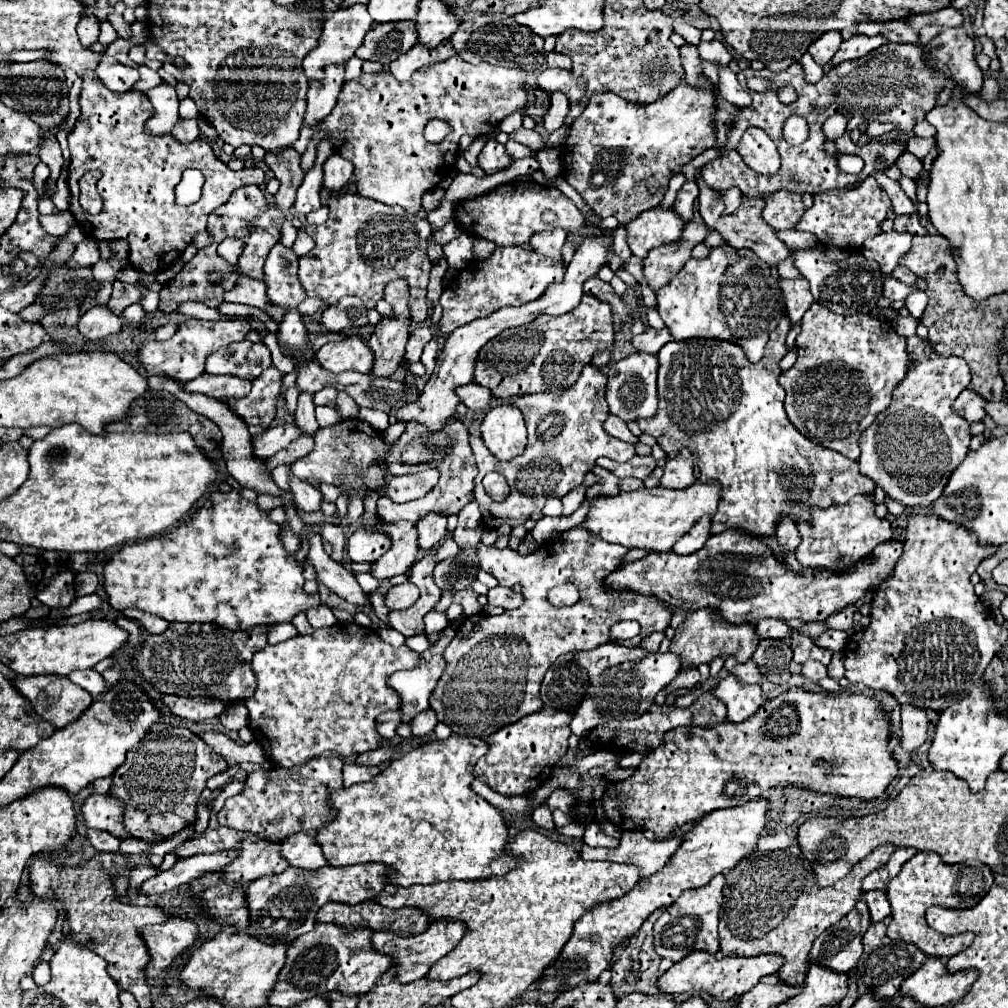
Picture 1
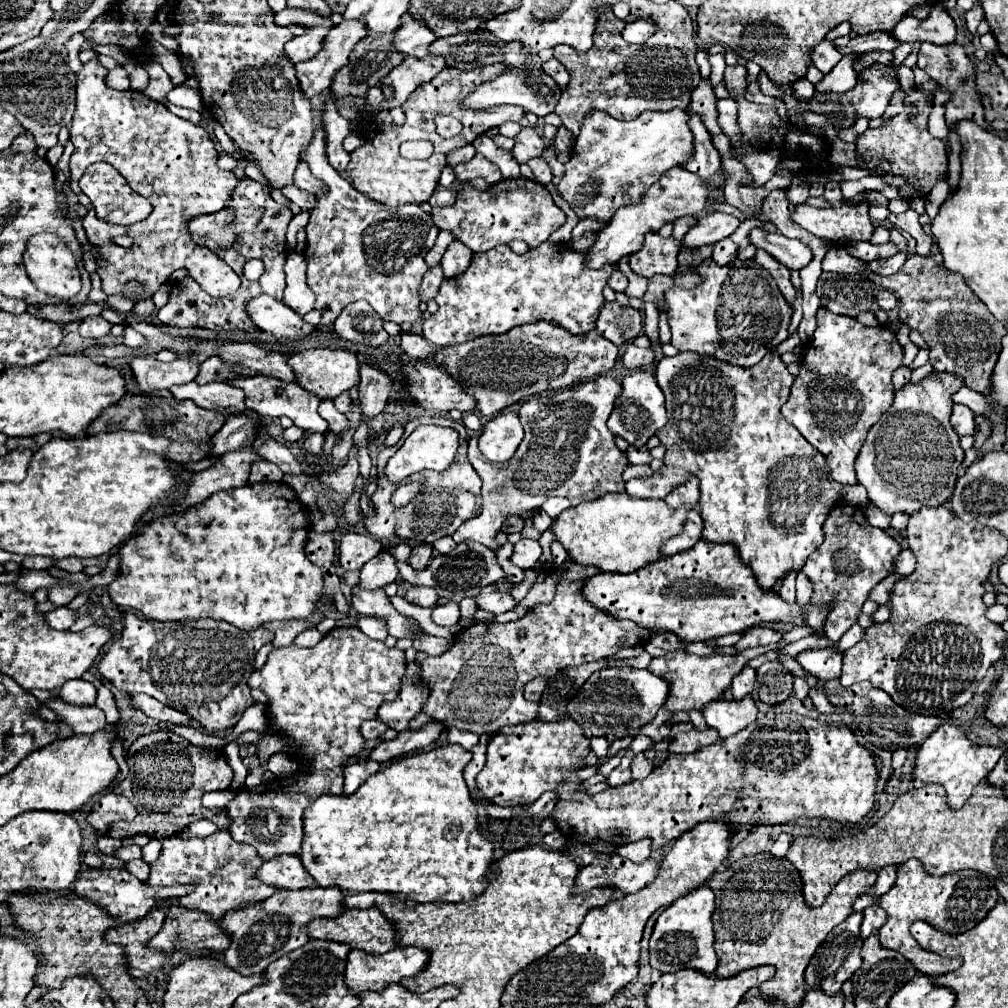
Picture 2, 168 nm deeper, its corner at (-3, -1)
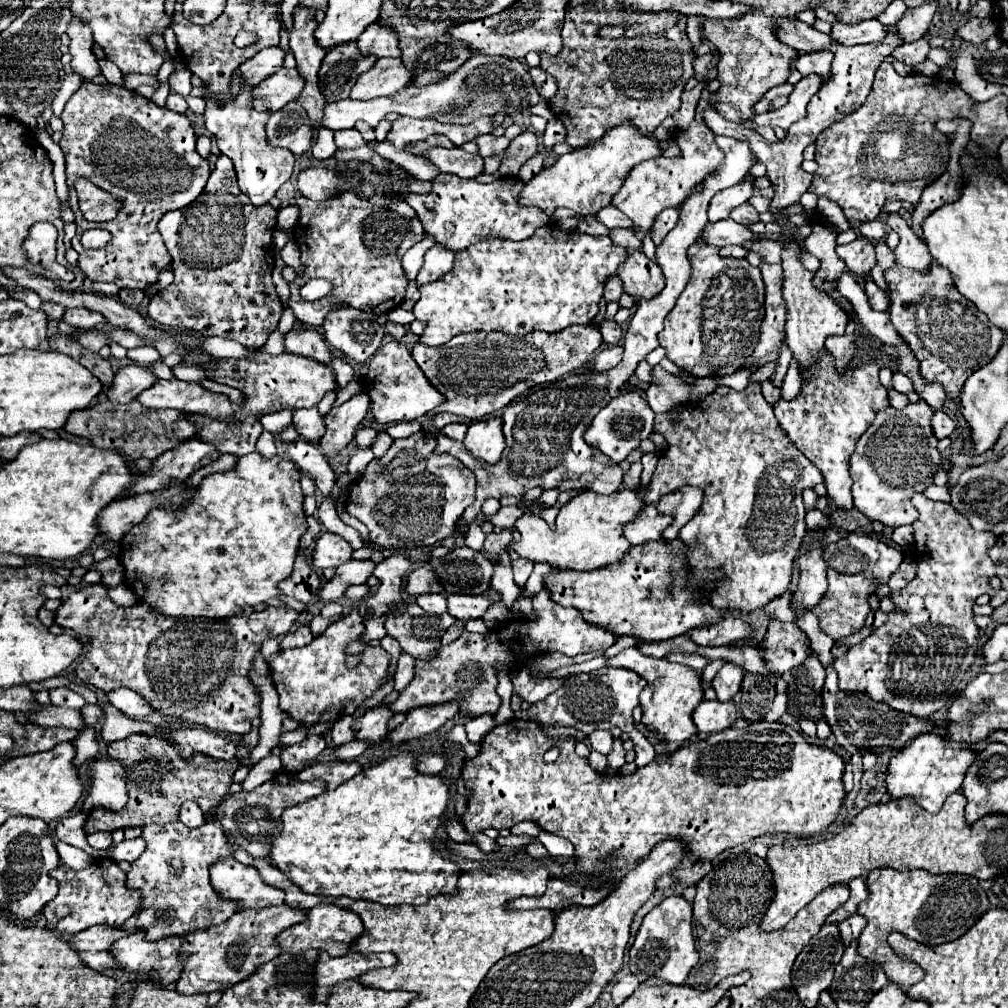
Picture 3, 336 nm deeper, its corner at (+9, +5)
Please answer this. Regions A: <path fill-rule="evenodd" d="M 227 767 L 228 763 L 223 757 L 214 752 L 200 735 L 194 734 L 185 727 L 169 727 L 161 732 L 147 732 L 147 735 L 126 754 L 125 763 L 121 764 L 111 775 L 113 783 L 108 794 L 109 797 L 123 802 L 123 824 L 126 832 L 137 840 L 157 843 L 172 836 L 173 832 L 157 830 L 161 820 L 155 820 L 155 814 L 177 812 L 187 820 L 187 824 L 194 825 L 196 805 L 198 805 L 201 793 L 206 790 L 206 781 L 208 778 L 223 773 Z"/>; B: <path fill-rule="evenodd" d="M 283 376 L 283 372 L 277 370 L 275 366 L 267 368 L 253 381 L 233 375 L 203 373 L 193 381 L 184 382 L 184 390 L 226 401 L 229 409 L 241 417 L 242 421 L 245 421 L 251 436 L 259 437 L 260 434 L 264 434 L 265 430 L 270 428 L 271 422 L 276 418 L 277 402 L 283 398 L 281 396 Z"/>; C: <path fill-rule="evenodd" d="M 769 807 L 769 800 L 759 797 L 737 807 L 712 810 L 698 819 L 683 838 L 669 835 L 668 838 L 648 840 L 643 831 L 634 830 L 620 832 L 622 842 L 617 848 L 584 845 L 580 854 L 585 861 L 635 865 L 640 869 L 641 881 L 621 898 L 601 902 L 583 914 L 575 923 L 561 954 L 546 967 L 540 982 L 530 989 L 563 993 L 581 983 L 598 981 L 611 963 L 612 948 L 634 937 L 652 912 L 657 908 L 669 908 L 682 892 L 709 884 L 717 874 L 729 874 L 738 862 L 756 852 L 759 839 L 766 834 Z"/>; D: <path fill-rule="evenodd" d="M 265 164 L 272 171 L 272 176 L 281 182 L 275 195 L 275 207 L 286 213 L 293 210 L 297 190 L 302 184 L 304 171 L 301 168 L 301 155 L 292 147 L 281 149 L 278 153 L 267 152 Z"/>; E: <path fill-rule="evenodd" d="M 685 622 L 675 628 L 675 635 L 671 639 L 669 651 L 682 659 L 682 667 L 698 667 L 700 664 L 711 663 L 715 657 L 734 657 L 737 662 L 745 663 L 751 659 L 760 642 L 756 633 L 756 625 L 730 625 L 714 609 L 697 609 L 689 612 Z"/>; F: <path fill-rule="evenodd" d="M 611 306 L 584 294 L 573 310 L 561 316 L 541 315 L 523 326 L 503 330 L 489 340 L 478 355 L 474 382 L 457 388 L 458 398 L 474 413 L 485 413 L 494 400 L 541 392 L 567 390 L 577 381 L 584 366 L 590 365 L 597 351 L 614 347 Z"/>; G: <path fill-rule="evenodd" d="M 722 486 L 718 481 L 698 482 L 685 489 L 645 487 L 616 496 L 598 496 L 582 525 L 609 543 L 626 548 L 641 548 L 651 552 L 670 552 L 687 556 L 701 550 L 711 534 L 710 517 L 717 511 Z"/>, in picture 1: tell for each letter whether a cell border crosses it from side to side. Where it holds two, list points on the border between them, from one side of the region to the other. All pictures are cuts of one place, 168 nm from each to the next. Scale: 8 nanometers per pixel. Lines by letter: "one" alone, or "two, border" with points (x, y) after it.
A: one
B: two, border (252, 381), (250, 390), (245, 395), (242, 397), (228, 397), (225, 400)
C: two, border (684, 837), (670, 858), (656, 872), (642, 878)
D: one
E: one
F: two, border (474, 380), (476, 383), (483, 385), (494, 399)
G: two, border (710, 516), (704, 515), (672, 546), (672, 550)

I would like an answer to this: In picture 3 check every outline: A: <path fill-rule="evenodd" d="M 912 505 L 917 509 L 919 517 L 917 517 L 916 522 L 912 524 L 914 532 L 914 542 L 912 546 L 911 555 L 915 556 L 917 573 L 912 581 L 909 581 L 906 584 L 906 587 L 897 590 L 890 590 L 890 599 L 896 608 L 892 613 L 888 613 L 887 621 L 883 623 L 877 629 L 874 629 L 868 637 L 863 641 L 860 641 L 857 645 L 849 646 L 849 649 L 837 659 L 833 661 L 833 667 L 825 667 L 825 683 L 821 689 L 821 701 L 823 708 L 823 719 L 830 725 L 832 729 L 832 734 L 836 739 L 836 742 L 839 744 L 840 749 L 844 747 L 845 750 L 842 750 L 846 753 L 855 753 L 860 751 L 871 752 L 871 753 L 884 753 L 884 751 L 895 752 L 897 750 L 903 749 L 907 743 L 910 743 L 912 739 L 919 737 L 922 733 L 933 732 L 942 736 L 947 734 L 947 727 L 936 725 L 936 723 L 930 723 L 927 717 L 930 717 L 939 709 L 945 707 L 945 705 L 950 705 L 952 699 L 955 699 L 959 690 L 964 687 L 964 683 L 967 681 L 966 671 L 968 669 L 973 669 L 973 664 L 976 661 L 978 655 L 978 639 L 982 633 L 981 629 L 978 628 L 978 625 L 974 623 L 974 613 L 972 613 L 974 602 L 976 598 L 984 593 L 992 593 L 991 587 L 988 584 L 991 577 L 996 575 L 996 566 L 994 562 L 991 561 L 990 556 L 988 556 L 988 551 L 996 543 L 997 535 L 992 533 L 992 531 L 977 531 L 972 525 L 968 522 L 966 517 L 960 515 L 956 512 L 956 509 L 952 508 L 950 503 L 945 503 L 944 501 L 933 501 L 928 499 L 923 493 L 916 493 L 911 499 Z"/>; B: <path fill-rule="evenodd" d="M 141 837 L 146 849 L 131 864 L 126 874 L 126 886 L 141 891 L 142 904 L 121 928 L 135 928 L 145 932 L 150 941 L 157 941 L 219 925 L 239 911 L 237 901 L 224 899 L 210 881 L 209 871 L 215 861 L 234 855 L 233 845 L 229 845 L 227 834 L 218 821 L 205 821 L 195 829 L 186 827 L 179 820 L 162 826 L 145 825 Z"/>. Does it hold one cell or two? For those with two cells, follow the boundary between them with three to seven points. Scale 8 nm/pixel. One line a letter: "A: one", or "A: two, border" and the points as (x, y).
A: two, border (833, 666), (842, 689), (865, 692), (874, 700), (897, 710), (925, 718)
B: one

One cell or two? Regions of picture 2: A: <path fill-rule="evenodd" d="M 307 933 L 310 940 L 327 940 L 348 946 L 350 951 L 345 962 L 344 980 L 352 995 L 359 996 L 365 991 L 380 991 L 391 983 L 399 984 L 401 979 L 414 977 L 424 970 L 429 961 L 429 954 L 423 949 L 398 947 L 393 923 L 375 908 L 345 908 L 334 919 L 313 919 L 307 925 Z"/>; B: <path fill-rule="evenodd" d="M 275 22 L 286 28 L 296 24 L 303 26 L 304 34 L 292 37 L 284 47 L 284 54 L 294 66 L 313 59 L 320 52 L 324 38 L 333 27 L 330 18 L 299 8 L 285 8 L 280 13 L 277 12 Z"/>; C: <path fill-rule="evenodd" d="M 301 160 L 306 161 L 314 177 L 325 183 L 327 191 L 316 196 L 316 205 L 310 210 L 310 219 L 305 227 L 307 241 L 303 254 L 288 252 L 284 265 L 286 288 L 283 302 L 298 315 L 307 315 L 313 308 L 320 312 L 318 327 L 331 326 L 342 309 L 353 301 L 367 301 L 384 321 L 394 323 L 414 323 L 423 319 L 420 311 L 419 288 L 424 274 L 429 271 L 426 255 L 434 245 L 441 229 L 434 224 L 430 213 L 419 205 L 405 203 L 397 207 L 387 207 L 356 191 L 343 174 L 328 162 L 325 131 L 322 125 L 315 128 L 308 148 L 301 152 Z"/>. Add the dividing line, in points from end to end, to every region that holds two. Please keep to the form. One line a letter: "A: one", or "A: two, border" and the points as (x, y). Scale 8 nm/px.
A: two, border (398, 947), (381, 954), (370, 954), (358, 949), (350, 950)
B: one
C: two, border (303, 253), (306, 264), (305, 282), (314, 296), (313, 307)

